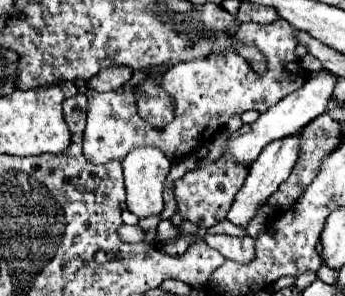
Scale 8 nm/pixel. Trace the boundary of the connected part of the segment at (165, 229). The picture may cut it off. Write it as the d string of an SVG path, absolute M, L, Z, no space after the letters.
M161 221L157 226L156 235L159 241L181 237L181 235L177 233L177 229L173 229L173 223L171 223L171 221Z

